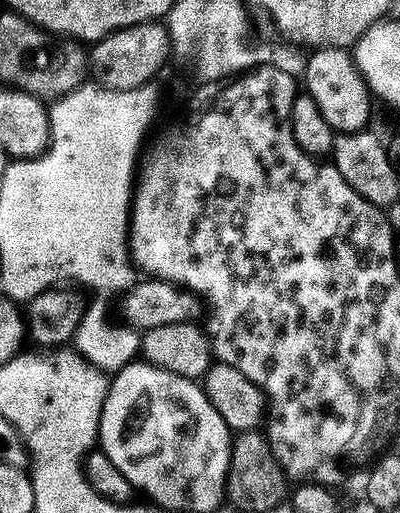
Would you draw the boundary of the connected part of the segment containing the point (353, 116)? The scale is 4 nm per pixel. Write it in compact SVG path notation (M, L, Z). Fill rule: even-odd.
M319 48L310 51L308 55L303 88L315 106L319 106L323 118L327 118L334 133L366 131L371 124L371 93L352 55L344 48Z

